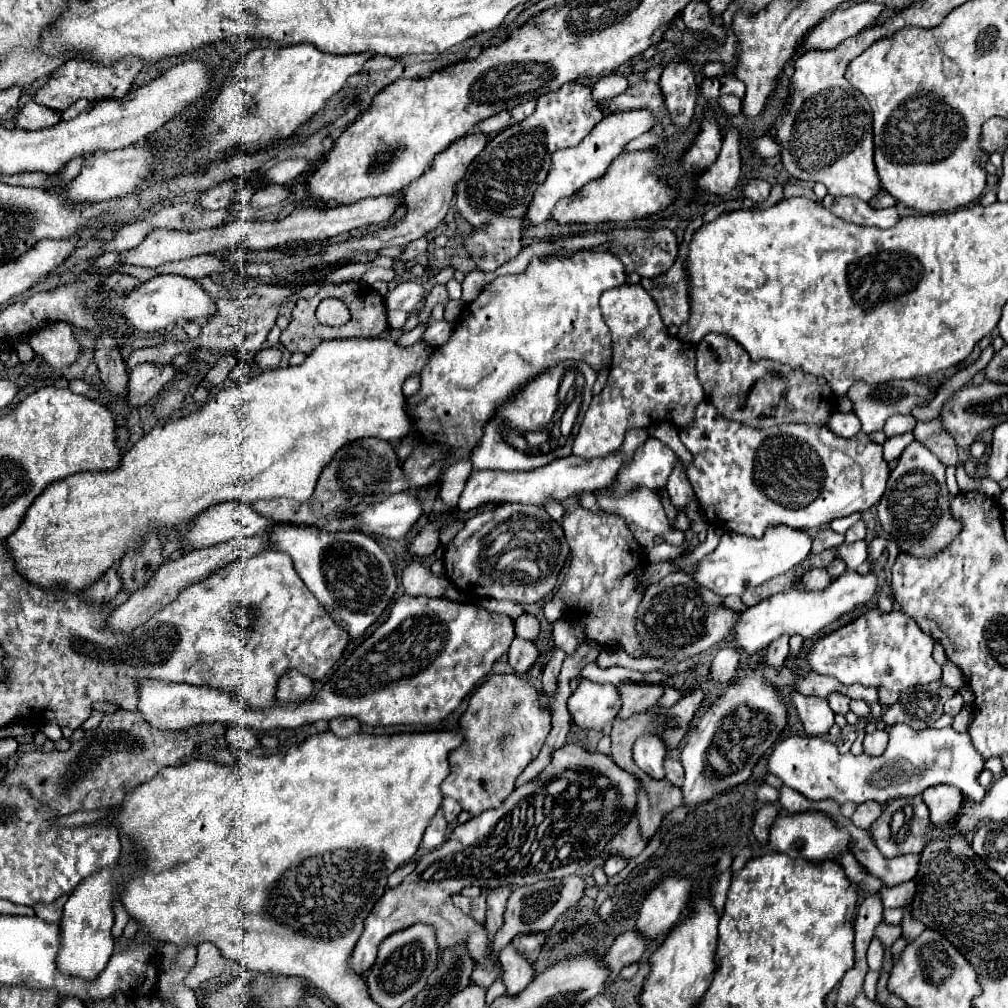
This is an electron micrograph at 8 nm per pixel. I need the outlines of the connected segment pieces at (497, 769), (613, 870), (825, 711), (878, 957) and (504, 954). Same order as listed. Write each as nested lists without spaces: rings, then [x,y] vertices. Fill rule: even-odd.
[[[493,675],[475,691],[467,711],[459,719],[463,743],[449,755],[449,763],[453,765],[449,777],[441,783],[443,795],[453,797],[471,815],[479,815],[503,803],[503,799],[515,789],[517,775],[539,755],[541,745],[551,731],[551,715],[539,705],[539,697],[541,693],[519,675]]]
[[[611,855],[609,859],[607,859],[607,865],[603,867],[605,869],[605,873],[607,873],[607,877],[613,877],[613,875],[617,875],[623,867],[627,865],[627,859],[625,857],[619,857],[619,855]]]
[[[793,693],[793,705],[797,707],[807,735],[825,735],[835,723],[831,707],[821,697],[805,697],[801,693]]]
[[[879,939],[871,941],[871,947],[867,951],[867,963],[869,963],[871,971],[881,969],[881,965],[883,965],[883,945],[881,945]]]
[[[509,943],[505,949],[499,953],[499,961],[503,965],[503,983],[507,987],[507,995],[521,993],[535,977],[535,971],[531,963]]]

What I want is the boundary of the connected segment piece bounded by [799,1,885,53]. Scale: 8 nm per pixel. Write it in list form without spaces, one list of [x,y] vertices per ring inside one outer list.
[[[851,3],[847,9],[839,7],[835,13],[825,17],[811,33],[807,33],[799,53],[805,49],[831,49],[837,47],[847,37],[853,37],[855,33],[867,29],[869,25],[875,25],[877,17],[885,11],[885,5],[881,3]]]

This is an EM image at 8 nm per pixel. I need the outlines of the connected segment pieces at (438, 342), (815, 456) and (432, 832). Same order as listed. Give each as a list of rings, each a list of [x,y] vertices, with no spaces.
[[[431,319],[425,333],[423,333],[423,341],[431,347],[441,347],[449,341],[451,337],[451,331],[453,331],[453,325],[447,323],[445,319]]]
[[[709,401],[699,403],[695,423],[679,429],[679,437],[693,453],[693,465],[687,465],[687,477],[707,521],[717,529],[755,539],[777,525],[813,531],[827,527],[837,517],[847,517],[855,511],[863,513],[885,493],[885,483],[891,473],[889,465],[883,461],[881,445],[873,443],[865,433],[843,439],[833,435],[827,427],[787,423],[771,429],[753,429],[719,417]]]
[[[437,811],[437,813],[431,817],[429,825],[427,825],[427,831],[425,831],[425,835],[423,835],[423,843],[421,843],[421,845],[423,845],[427,851],[433,851],[433,849],[437,849],[437,847],[441,847],[441,845],[445,843],[445,835],[447,835],[447,821],[445,821],[443,813]]]

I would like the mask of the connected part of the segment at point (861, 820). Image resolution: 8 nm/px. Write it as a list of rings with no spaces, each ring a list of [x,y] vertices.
[[[867,801],[863,805],[857,805],[857,811],[853,813],[851,821],[861,829],[869,829],[879,815],[881,815],[881,805],[875,801]]]

